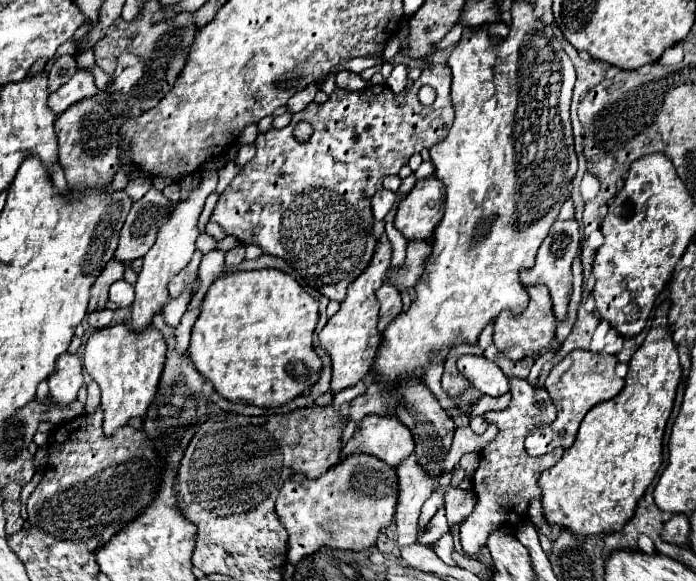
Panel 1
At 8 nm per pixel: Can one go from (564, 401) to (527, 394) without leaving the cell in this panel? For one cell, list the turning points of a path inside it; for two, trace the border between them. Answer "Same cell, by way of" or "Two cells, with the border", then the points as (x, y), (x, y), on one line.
Two cells, with the border (543, 387), (548, 391), (553, 405), (556, 407), (557, 416), (551, 424), (539, 425), (528, 434), (525, 441), (526, 450)

